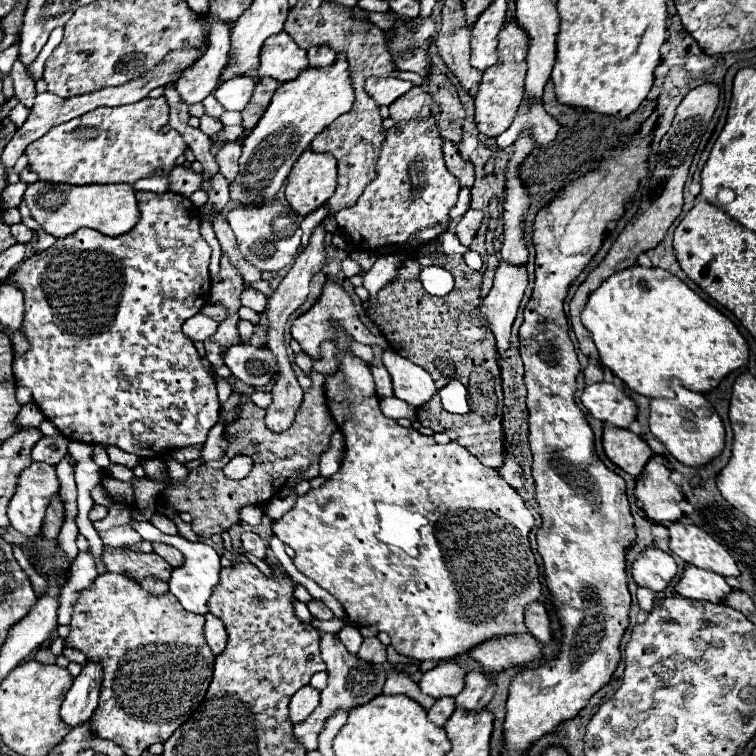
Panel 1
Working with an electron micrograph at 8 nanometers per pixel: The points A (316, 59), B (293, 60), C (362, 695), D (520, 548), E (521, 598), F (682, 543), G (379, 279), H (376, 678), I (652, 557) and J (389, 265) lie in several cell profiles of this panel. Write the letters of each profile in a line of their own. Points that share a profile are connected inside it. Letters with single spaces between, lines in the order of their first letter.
A
B
C H
D E
F
G J
I

